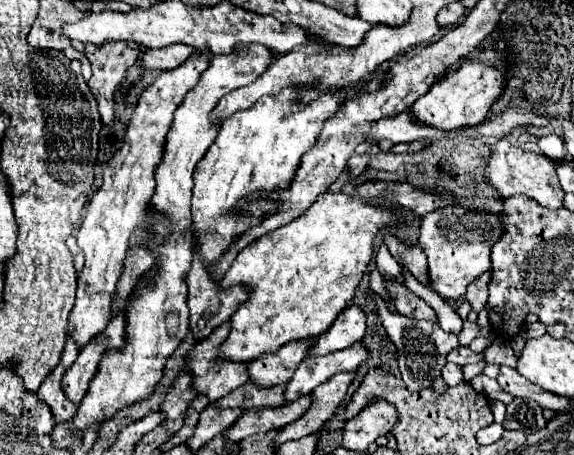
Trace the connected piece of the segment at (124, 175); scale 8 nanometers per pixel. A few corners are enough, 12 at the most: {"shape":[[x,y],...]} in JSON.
{"shape":[[210,62],[146,88],[78,228],[68,336],[116,316],[128,238],[146,216],[168,126]]}

